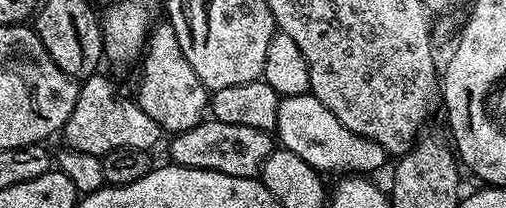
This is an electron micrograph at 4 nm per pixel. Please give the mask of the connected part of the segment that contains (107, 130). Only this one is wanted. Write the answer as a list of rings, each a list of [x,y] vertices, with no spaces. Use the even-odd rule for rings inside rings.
[[[95,73],[81,80],[76,109],[72,109],[72,117],[68,117],[64,128],[65,146],[99,157],[107,155],[112,149],[154,149],[158,138],[163,138],[162,126],[152,121],[152,117],[148,117],[148,113],[144,113],[133,98],[117,95],[109,77],[102,74]]]

